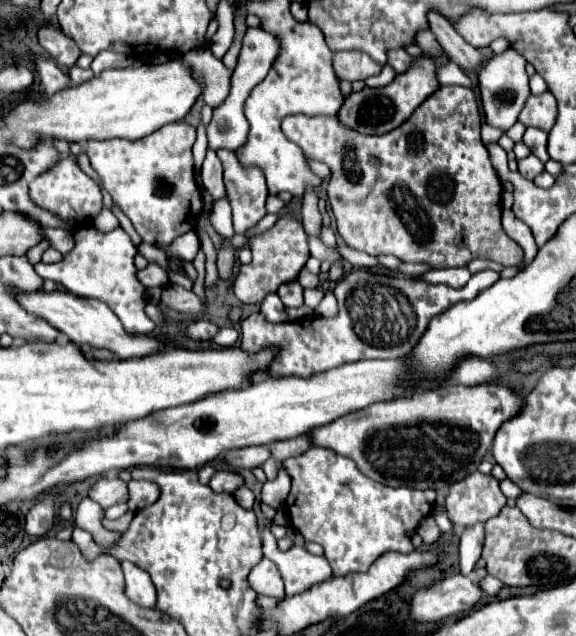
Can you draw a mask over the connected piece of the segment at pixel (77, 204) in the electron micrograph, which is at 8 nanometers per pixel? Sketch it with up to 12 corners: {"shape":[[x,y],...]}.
{"shape":[[63,157],[31,181],[31,199],[63,219],[95,217],[101,191]]}

